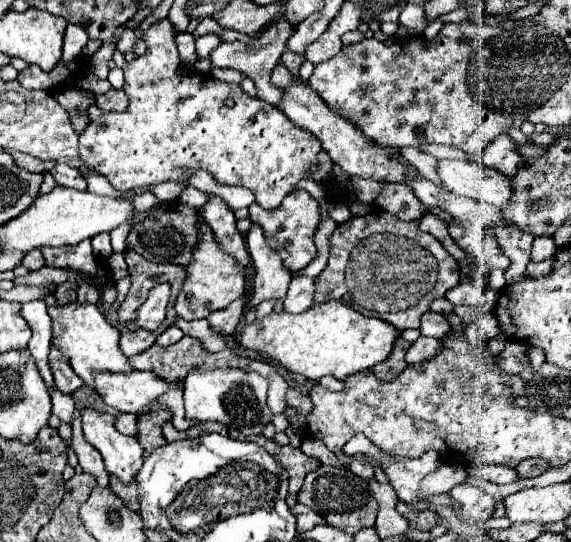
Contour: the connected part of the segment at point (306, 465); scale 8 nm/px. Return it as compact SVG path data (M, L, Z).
M252 435L250 441L262 445L278 463L282 463L282 467L286 467L286 471L290 475L290 479L288 479L288 491L290 493L298 493L302 483L304 483L304 475L320 465L318 459L304 455L300 449L294 449L290 445L278 447L276 443L268 441L264 435Z

